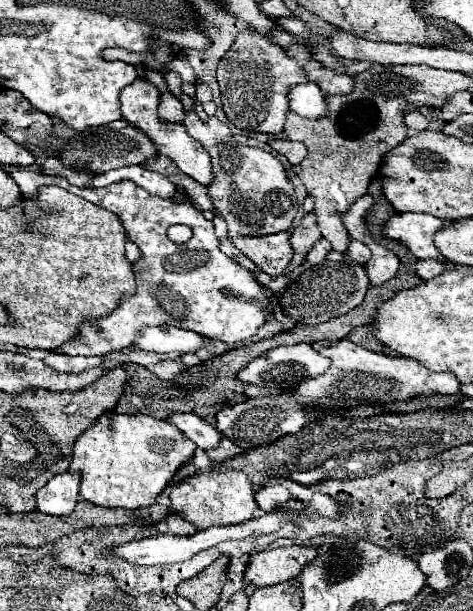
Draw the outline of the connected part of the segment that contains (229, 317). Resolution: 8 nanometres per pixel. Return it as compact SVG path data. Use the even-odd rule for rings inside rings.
M18 170L18 180L24 180L24 192L34 192L38 186L42 184L56 184L62 186L110 212L114 212L120 220L122 226L128 232L128 238L140 248L140 258L132 264L132 270L136 274L136 292L132 296L122 296L120 306L108 314L108 316L100 316L96 322L82 322L78 336L72 338L72 342L62 344L60 348L56 348L58 354L70 354L70 356L106 356L110 352L128 348L138 332L138 328L142 328L144 324L150 326L162 326L162 324L170 324L170 326L178 326L184 330L194 330L206 338L214 338L214 340L222 340L228 344L234 342L246 342L248 338L252 338L256 334L256 330L266 322L266 308L270 308L270 296L262 290L262 286L254 280L252 272L248 272L246 268L242 268L240 264L232 262L224 252L220 252L218 248L218 238L214 234L214 226L210 220L206 220L202 216L202 212L198 208L194 208L194 204L184 202L184 204L176 204L168 198L158 198L148 194L144 188L138 188L138 184L134 182L116 182L112 186L106 188L76 188L72 184L68 184L66 178L56 178L56 176L46 176L46 174L38 174L36 170ZM172 224L186 224L192 228L192 238L188 244L174 244L168 236L166 230Z

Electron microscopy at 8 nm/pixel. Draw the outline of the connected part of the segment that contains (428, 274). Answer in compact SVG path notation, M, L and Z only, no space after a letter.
M418 260L418 264L416 264L416 274L422 278L422 280L430 280L430 278L434 278L434 276L438 276L438 274L442 274L442 270L444 270L444 262L438 262L438 260Z

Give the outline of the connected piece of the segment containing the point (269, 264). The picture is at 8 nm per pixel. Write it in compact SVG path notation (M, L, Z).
M280 232L280 234L270 234L270 236L240 236L232 240L234 246L248 256L262 272L270 276L278 276L284 272L286 264L290 264L290 234Z

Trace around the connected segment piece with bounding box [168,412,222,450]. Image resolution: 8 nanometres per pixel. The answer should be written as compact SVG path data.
M170 412L168 420L202 450L216 448L218 442L222 440L222 434L218 430L214 430L208 422L204 422L200 416L192 414L192 412L186 412L186 414Z

